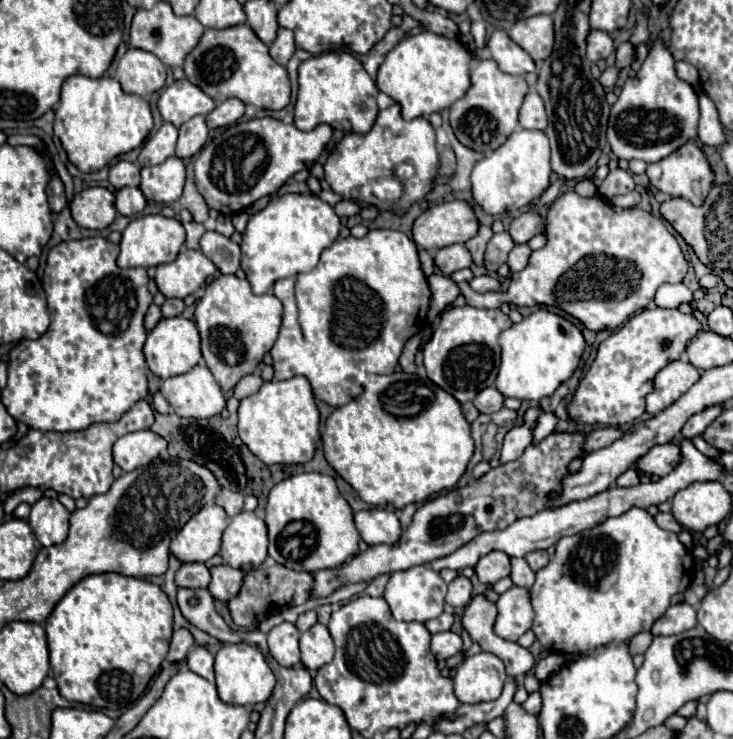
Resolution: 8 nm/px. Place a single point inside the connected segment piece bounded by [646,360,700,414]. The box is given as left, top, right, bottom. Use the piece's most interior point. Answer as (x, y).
(671, 382)

